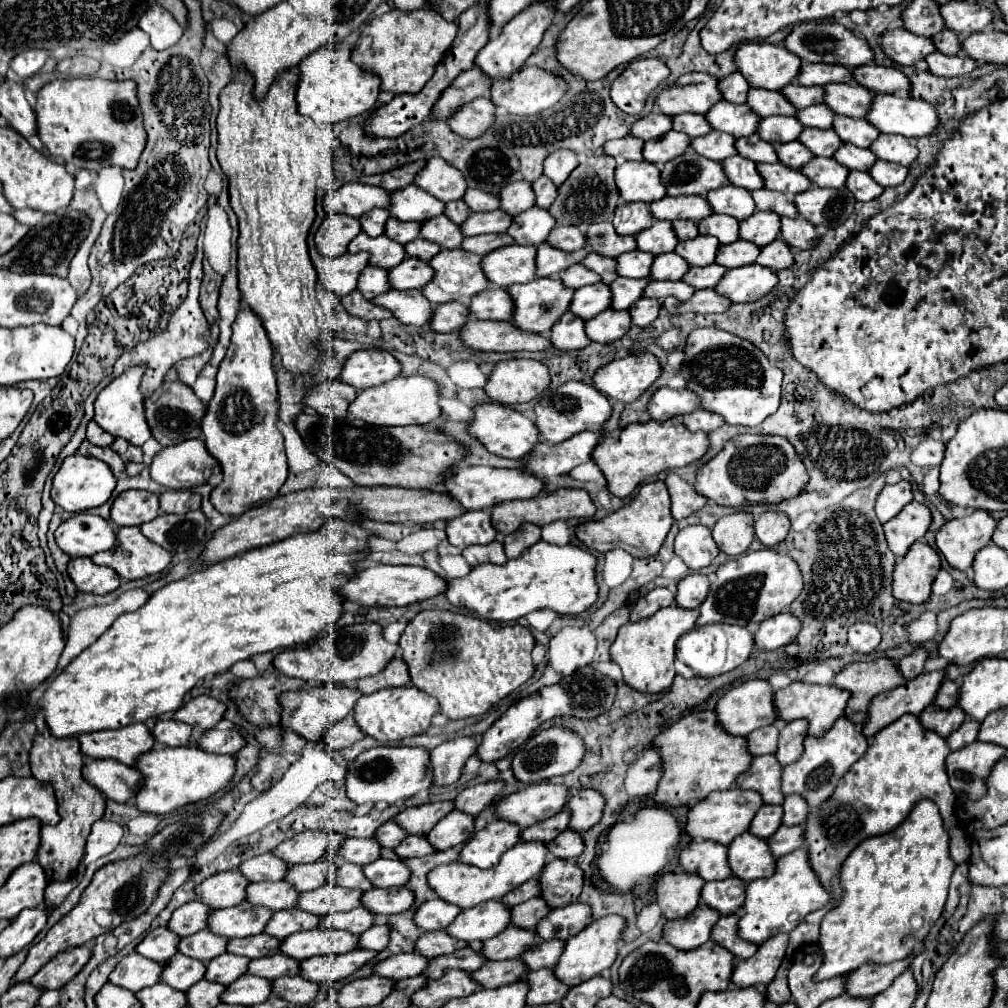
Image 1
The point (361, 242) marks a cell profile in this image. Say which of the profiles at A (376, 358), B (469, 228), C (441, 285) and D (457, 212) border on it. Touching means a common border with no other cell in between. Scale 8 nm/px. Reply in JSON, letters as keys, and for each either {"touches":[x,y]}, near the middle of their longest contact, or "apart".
{"A":"apart","B":"apart","C":"apart","D":"apart"}

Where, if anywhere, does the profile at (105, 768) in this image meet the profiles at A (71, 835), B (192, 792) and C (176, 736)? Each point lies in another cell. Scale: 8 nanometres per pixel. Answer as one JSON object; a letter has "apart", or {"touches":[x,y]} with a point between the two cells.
{"A":{"touches":[91,783]},"B":{"touches":[142,780]},"C":"apart"}

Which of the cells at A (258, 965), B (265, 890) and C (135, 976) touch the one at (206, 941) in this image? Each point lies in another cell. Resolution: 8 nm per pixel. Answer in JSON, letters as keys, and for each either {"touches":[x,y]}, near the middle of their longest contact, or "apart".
{"A":"apart","B":"apart","C":"apart"}

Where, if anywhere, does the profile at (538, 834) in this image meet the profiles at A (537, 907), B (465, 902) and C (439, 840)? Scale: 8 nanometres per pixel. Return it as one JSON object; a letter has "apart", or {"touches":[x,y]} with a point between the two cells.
{"A":"apart","B":{"touches":[533,840]},"C":"apart"}

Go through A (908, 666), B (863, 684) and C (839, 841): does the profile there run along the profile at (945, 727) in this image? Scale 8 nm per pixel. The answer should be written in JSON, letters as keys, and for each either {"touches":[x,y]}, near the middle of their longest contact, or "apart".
{"A":"apart","B":"apart","C":{"touches":[929,728]}}

